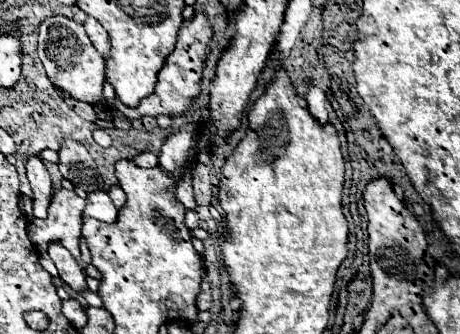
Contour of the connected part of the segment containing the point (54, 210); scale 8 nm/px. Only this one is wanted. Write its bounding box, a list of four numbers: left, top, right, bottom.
[29,189,85,263]

